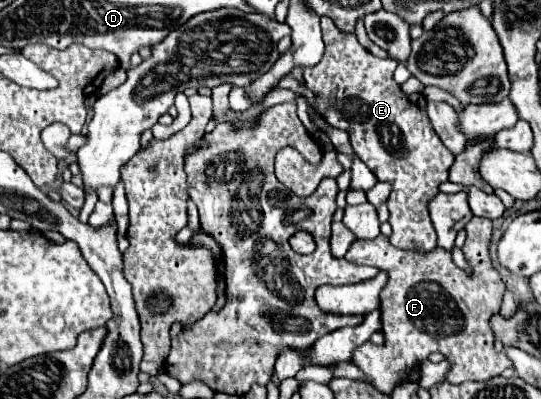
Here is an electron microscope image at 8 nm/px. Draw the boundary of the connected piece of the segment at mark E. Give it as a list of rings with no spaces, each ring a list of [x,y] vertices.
[[[321,19],[321,29],[325,53],[319,65],[303,73],[305,85],[313,93],[317,93],[317,105],[325,121],[331,127],[345,129],[351,135],[353,151],[375,173],[377,181],[389,181],[393,185],[393,191],[387,199],[387,207],[391,213],[389,223],[393,227],[393,235],[389,237],[389,241],[399,249],[429,253],[437,247],[437,235],[427,211],[427,203],[439,193],[439,185],[447,181],[449,167],[453,165],[453,153],[441,143],[441,139],[433,131],[425,105],[421,109],[417,101],[407,99],[401,87],[393,81],[393,73],[397,67],[393,59],[379,59],[371,55],[365,47],[359,45],[355,35],[339,35],[339,29],[335,27],[335,23],[331,23],[331,19]]]

